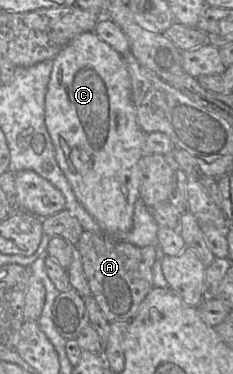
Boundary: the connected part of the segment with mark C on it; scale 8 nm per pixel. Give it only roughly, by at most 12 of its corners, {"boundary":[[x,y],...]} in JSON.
{"boundary":[[94,32],[52,60],[45,125],[81,205],[133,226],[146,133]]}

